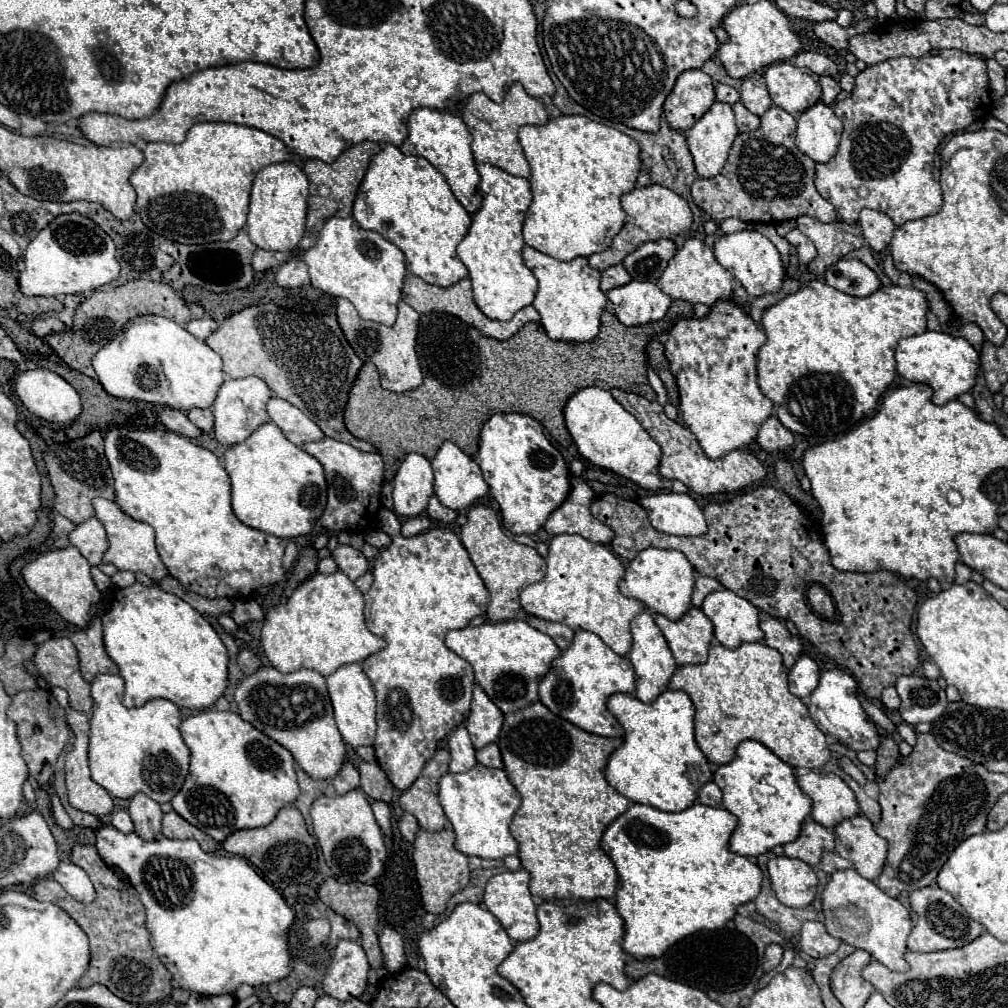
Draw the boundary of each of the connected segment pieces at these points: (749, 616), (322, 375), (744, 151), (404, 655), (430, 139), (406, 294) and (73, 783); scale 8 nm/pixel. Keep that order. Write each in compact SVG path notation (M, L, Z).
M731 590L711 592L701 610L715 626L715 638L727 648L739 648L745 642L761 642L759 610Z
M275 304L251 306L229 316L205 342L223 358L223 372L229 378L257 376L265 380L273 390L273 396L283 398L305 412L325 436L365 452L375 450L373 444L355 438L343 422L347 396L363 360L349 346L335 314L297 314Z
M771 106L761 116L761 126L755 132L735 138L727 164L717 176L697 178L691 184L693 202L715 222L733 216L751 224L779 224L803 214L819 222L837 222L833 204L815 190L815 162L795 146L795 124L797 120L789 112Z
M381 508L381 510L379 510L379 524L381 524L381 530L387 532L387 534L393 538L393 542L391 542L391 546L385 548L385 550L379 554L379 558L373 562L373 576L375 576L375 580L373 580L371 590L365 594L365 624L367 624L367 628L369 628L373 634L381 636L381 638L387 642L387 646L385 646L383 650L375 652L373 656L369 656L367 660L363 660L363 670L365 670L365 674L369 676L369 680L371 680L371 684L373 684L373 690L375 690L375 694L377 694L377 738L375 738L375 744L373 744L375 754L377 754L377 762L379 762L379 766L383 768L383 772L387 774L387 778L391 780L391 784L393 784L397 790L407 790L407 788L417 780L417 776L421 774L425 762L431 760L431 756L435 754L437 744L439 744L443 738L447 738L459 724L463 724L465 718L467 718L467 714L469 714L471 690L473 690L473 684L475 684L473 668L471 668L471 664L469 664L467 660L463 660L461 656L457 656L453 650L449 650L449 648L445 646L445 634L447 634L451 628L465 628L465 626L469 624L471 618L483 614L485 606L489 604L489 590L485 588L483 580L479 578L479 574L477 574L477 570L475 570L475 566L473 566L473 562L471 562L471 558L469 558L469 552L467 552L465 546L461 544L461 538L459 538L459 534L457 534L455 528L449 528L449 526L431 528L431 530L425 530L425 532L413 536L413 538L403 538L403 536L401 536L401 524L397 515L395 512L391 512L391 510L387 510L387 508Z
M417 108L411 112L407 122L409 136L399 146L403 154L415 154L429 160L451 186L453 194L459 198L459 202L465 206L469 214L475 214L481 206L481 194L479 194L479 172L475 168L473 152L471 152L471 134L465 126L465 122L459 116L431 110L431 108Z
M407 274L405 278L405 286L403 286L403 300L407 300L407 304L411 308L415 308L417 312L421 314L427 314L427 312L445 312L445 314L453 314L457 318L461 318L465 324L471 324L475 326L479 332L483 332L485 336L489 338L497 338L497 340L507 340L511 338L521 326L525 326L527 322L539 322L539 312L533 308L533 306L527 306L523 310L519 310L511 320L507 322L499 322L499 320L491 320L487 318L479 308L477 304L473 302L473 294L471 294L471 282L465 278L457 284L453 284L451 288L439 288L439 286L433 286L433 284L427 284L423 282L419 276L415 274Z
M53 688L51 690L53 696L57 698L57 702L67 710L67 722L75 734L75 742L73 742L73 750L67 752L65 756L65 776L67 776L67 796L69 796L69 804L81 812L89 812L89 814L95 814L95 816L109 816L111 810L113 810L113 800L111 800L111 794L101 788L99 784L95 784L91 780L91 772L89 772L89 762L87 762L87 746L89 746L89 716L87 714L81 714L81 712L75 712L69 708L69 696L63 688Z

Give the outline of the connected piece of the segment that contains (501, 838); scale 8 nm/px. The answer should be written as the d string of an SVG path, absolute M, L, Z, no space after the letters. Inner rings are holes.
M477 764L461 774L449 772L439 780L439 802L455 830L455 846L459 852L487 860L499 860L519 852L519 844L511 836L509 824L521 804L521 796L505 770Z

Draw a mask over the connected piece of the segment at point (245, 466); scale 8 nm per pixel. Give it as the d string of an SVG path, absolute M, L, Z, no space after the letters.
M273 422L259 426L245 442L227 448L223 466L233 484L233 512L251 528L289 540L311 532L325 510L327 482L321 462L289 442Z

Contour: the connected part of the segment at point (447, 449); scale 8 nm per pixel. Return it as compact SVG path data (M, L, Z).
M445 442L439 448L435 458L431 460L431 466L435 472L435 496L441 500L443 506L457 510L457 512L467 512L475 502L489 496L489 486L483 480L483 474L481 474L477 460L463 454L453 442Z

